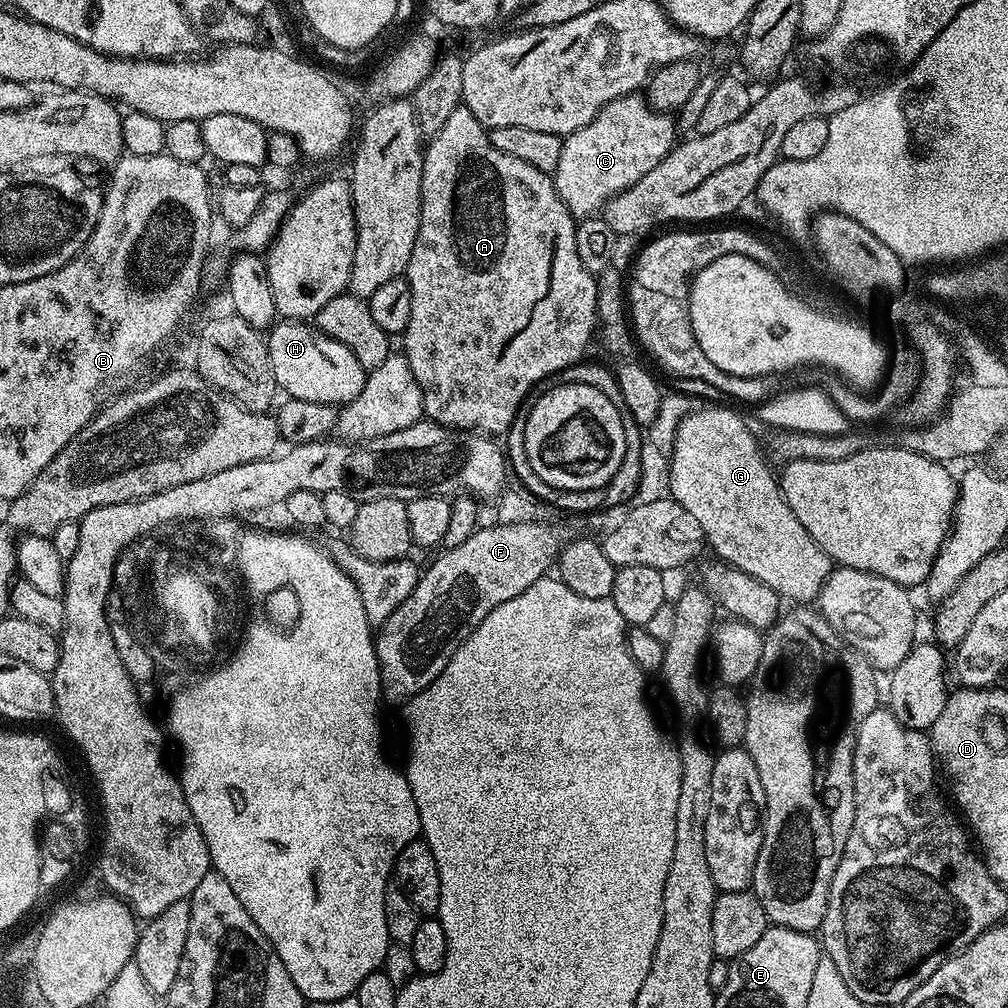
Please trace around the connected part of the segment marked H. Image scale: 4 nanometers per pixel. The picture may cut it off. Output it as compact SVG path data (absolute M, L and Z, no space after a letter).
M273 323L266 343L276 387L291 399L343 406L358 398L366 375L364 367L350 350L346 350L346 346L342 346L342 342L331 340L311 323Z

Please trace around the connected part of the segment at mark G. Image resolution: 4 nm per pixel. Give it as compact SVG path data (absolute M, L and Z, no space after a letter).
M697 407L689 412L688 417L680 424L676 442L670 453L672 461L668 464L668 488L672 491L669 492L671 499L678 501L690 514L694 514L694 519L698 522L698 526L702 526L704 531L707 547L709 549L713 548L717 552L713 553L723 563L732 564L738 570L758 578L758 582L770 586L770 590L774 590L777 596L785 601L793 600L791 602L793 605L804 606L809 602L815 601L819 597L822 586L828 581L828 575L832 572L834 567L833 560L823 552L818 546L818 542L814 542L814 538L810 538L810 534L806 534L806 526L802 526L802 522L798 522L798 518L794 518L794 510L790 510L790 506L784 500L777 477L774 472L772 476L771 470L768 469L768 464L764 461L764 456L760 453L759 446L756 445L756 436L748 429L747 422L738 413L731 412L728 408L699 408Z

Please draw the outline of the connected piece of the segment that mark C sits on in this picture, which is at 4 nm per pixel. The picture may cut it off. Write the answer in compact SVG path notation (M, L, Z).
M633 94L619 96L614 102L607 104L602 111L582 130L574 130L569 136L563 137L562 155L558 158L558 166L554 173L556 189L573 217L588 218L599 213L608 201L618 193L624 192L638 178L650 174L662 158L666 158L678 140L677 121L667 112L658 112L643 95Z

